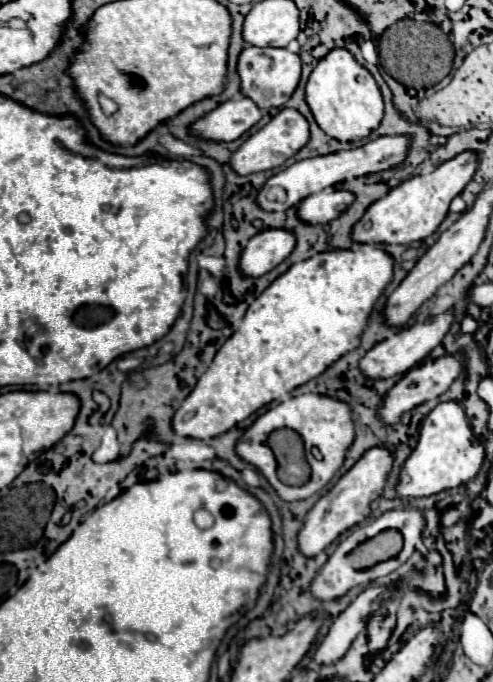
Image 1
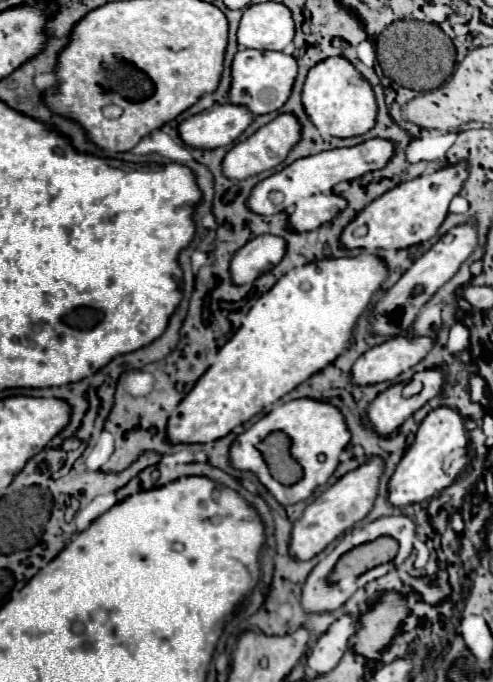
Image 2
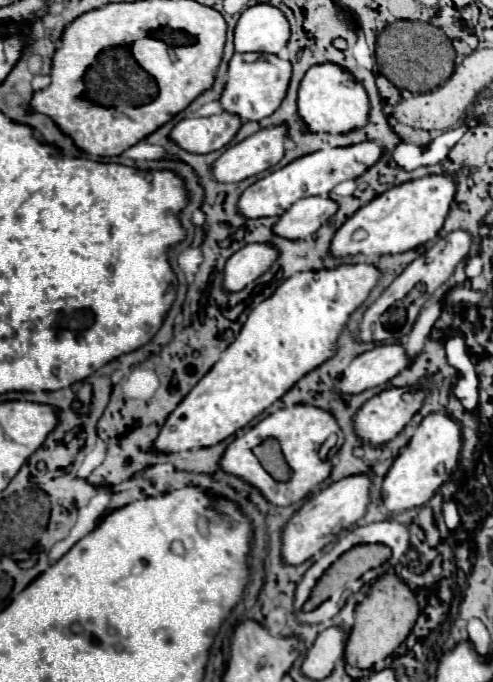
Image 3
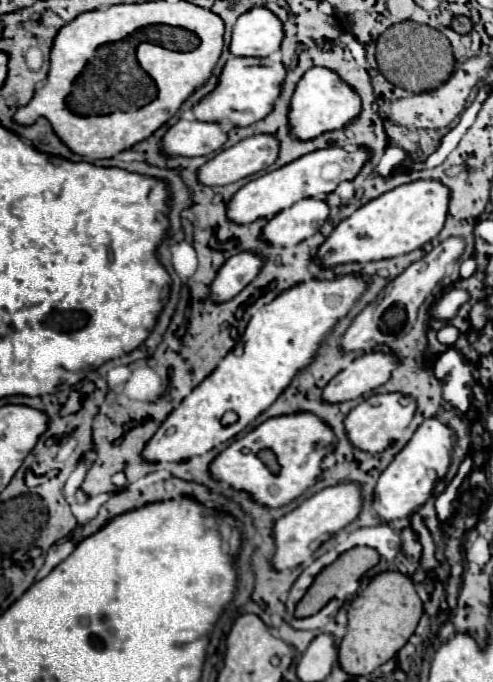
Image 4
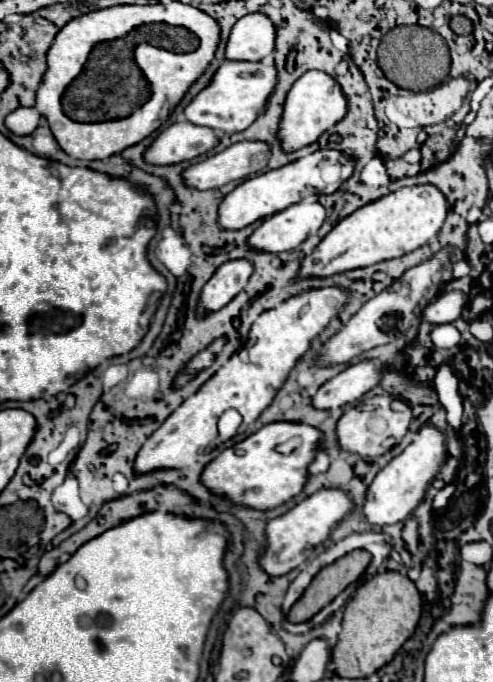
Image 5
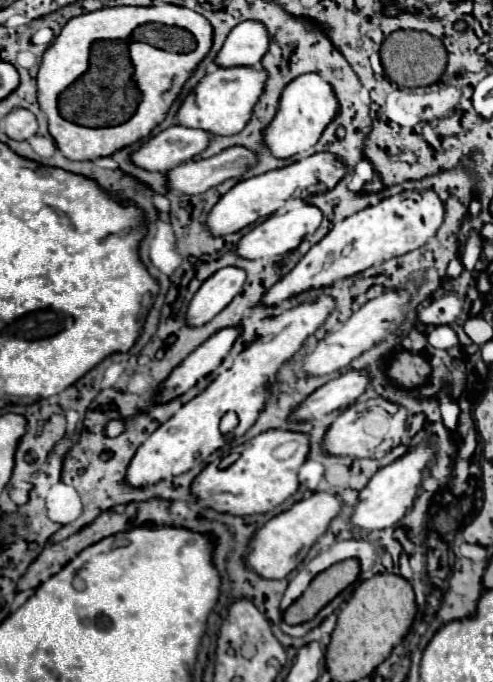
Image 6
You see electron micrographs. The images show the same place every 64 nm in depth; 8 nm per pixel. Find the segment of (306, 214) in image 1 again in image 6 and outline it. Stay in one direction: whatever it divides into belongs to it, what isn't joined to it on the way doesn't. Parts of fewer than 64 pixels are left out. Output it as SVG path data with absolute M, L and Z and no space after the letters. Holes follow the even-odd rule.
M300 204L296 208L290 208L290 210L284 210L284 212L276 212L272 214L270 218L266 218L264 222L260 222L256 228L252 228L238 244L238 254L244 256L244 258L276 258L276 256L282 256L286 252L292 252L298 248L298 244L308 236L308 234L314 234L318 230L322 222L322 210L314 204Z

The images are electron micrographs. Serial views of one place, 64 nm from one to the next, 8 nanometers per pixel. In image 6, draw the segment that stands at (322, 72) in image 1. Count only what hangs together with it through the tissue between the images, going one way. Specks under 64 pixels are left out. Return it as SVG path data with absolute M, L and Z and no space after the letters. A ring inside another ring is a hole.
M316 72L298 76L284 88L282 98L280 98L280 108L272 124L264 130L268 148L272 150L276 158L290 158L294 154L300 154L312 148L318 142L318 138L322 136L322 132L326 130L326 126L336 118L338 110L340 110L340 102L330 82L326 82Z

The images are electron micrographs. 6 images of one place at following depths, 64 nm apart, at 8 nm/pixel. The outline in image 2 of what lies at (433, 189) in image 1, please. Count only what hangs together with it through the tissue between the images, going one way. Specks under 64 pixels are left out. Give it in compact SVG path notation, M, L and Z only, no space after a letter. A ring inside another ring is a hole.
M460 160L452 166L436 170L434 174L422 174L414 180L408 180L388 190L384 196L368 204L368 208L364 208L364 212L360 212L360 216L356 216L352 224L348 224L342 236L342 244L346 248L396 250L432 238L448 214L450 200L462 190L464 182L468 180L468 168L470 168L468 160Z

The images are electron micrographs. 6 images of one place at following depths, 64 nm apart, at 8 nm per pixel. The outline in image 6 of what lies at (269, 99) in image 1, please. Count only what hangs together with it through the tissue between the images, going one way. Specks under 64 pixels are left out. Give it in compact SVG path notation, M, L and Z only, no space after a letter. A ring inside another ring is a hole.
M232 66L232 68L216 68L214 72L206 74L200 84L186 96L178 110L178 124L188 128L202 128L210 134L230 136L238 134L246 128L248 120L252 118L254 106L260 102L268 80L268 72L264 68L254 66Z

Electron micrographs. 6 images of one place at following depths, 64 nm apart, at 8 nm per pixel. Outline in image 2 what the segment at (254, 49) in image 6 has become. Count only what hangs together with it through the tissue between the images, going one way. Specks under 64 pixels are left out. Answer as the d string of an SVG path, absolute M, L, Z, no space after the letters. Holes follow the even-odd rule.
M282 2L252 4L240 20L238 46L284 50L294 40L294 32L294 18L288 6Z

